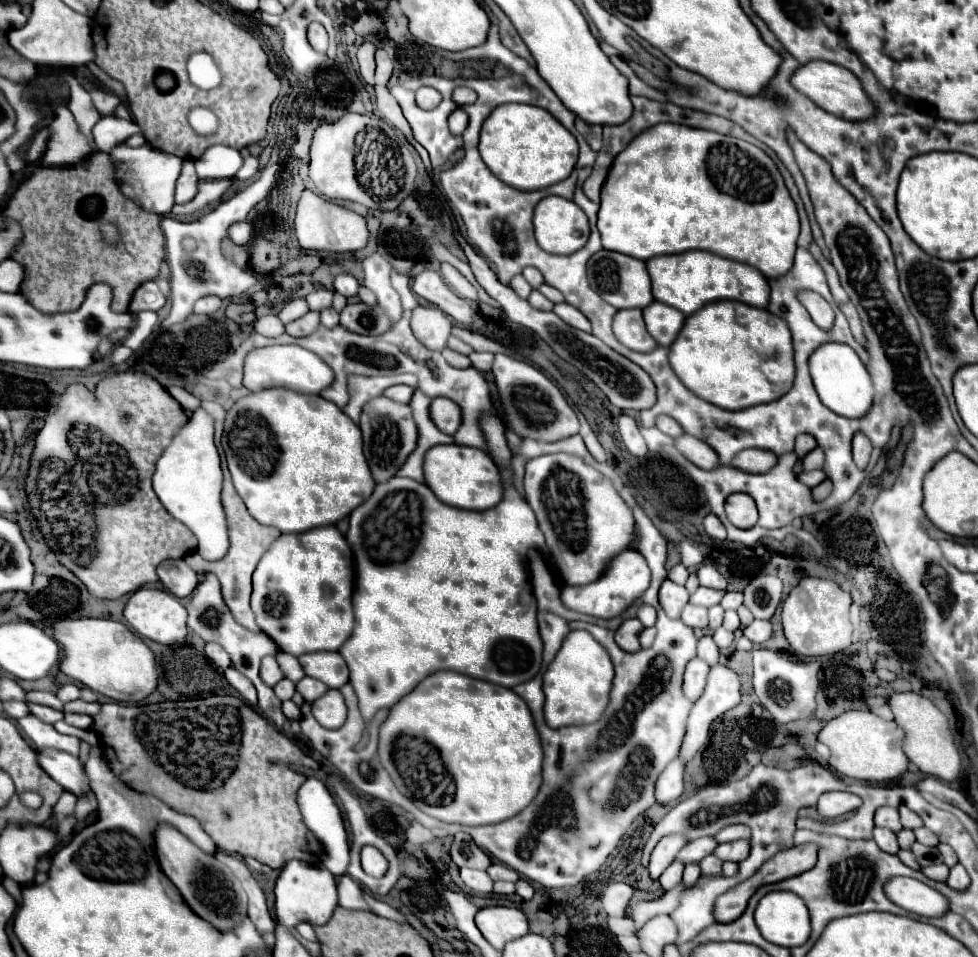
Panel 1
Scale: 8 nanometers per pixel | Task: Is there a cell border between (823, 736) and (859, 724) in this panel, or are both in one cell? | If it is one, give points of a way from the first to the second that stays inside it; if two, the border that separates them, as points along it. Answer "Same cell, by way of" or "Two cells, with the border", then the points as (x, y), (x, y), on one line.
Same cell, by way of (841, 729)

